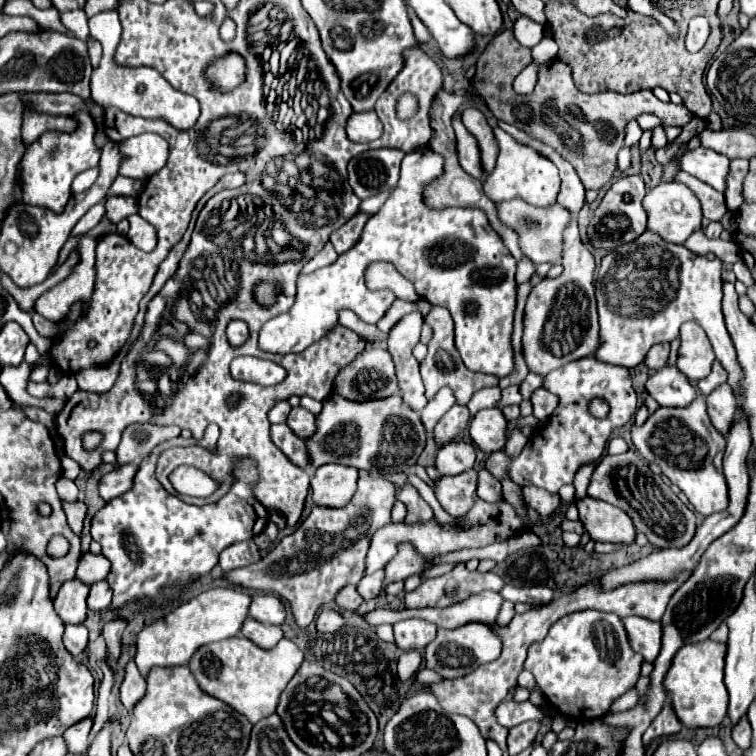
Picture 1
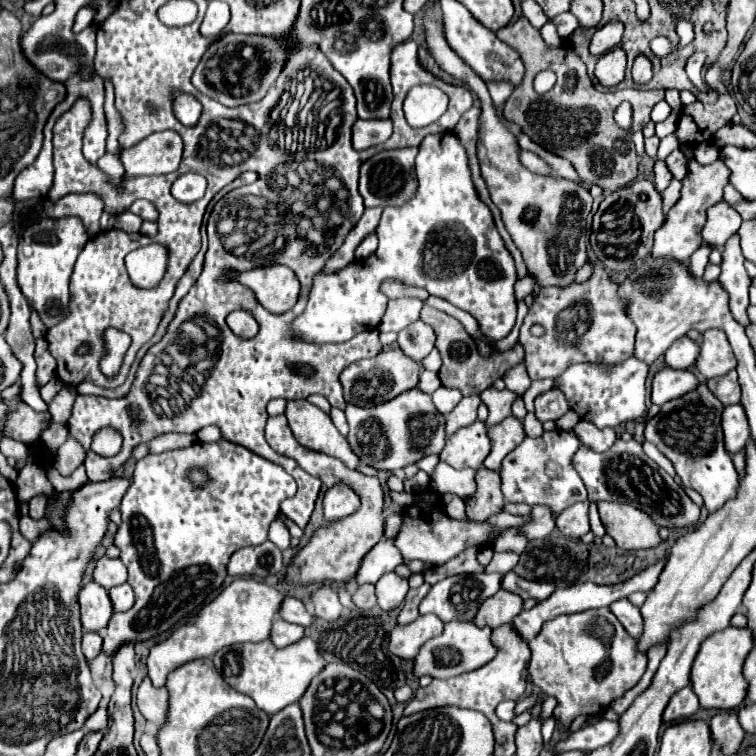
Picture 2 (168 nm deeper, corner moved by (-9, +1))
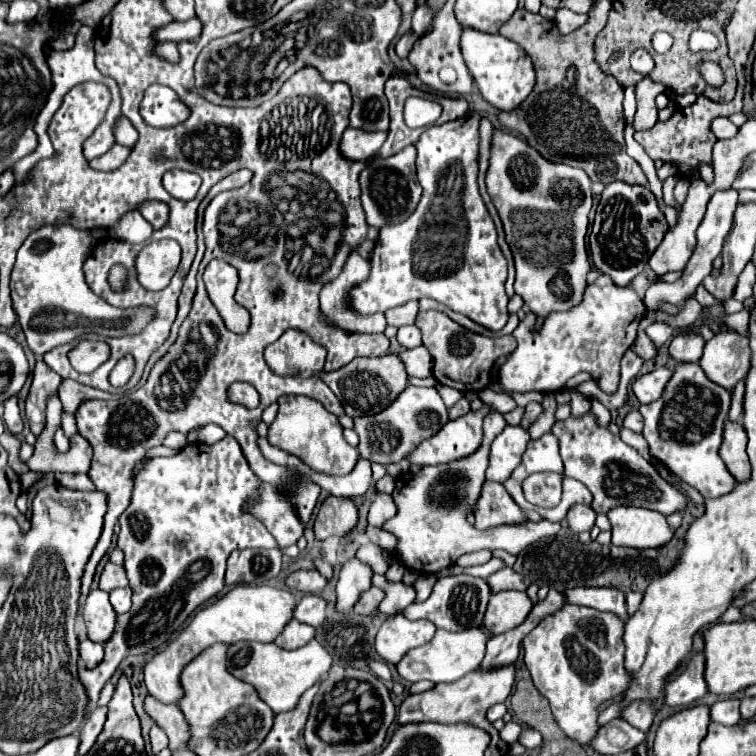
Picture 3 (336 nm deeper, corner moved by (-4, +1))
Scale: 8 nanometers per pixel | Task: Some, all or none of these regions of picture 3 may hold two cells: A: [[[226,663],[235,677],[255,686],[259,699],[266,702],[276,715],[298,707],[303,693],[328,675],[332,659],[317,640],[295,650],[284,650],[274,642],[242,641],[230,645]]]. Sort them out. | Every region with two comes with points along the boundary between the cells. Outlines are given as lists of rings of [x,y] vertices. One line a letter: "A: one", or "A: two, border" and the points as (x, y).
A: one

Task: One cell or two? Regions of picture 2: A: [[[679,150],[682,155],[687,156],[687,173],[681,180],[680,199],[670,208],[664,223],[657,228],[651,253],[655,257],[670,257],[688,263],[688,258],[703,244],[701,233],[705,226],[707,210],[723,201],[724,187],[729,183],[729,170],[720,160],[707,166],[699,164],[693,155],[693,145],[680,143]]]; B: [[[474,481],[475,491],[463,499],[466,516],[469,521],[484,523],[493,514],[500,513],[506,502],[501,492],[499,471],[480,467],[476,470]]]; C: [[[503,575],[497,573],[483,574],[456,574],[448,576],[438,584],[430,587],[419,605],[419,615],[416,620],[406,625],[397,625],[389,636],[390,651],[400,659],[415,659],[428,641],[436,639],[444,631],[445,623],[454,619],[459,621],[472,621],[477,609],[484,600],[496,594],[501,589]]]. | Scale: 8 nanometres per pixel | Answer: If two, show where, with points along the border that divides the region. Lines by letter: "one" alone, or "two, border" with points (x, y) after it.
A: one
B: one
C: two, border (419, 615), (432, 613), (445, 622)

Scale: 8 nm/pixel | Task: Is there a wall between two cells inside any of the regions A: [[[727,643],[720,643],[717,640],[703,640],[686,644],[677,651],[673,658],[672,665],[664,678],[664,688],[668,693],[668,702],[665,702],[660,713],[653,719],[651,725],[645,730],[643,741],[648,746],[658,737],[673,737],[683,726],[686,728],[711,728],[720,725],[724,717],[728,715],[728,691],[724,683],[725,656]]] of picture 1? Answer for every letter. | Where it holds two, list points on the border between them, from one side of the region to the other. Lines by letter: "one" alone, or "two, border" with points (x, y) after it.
A: two, border (669, 700), (675, 716), (683, 725)

